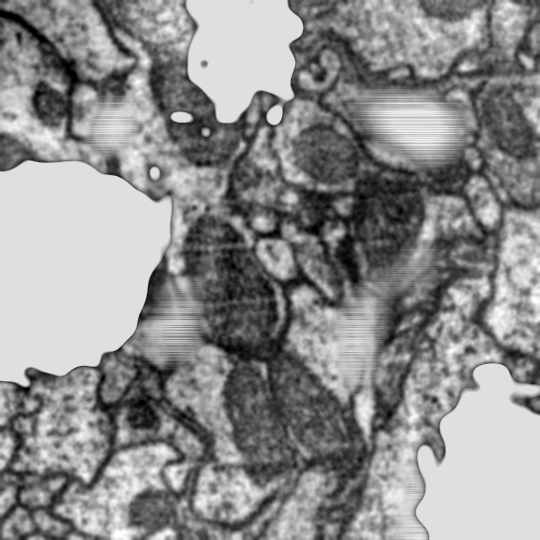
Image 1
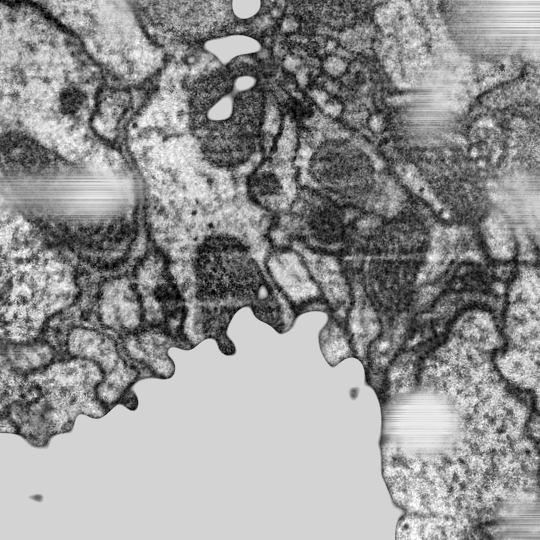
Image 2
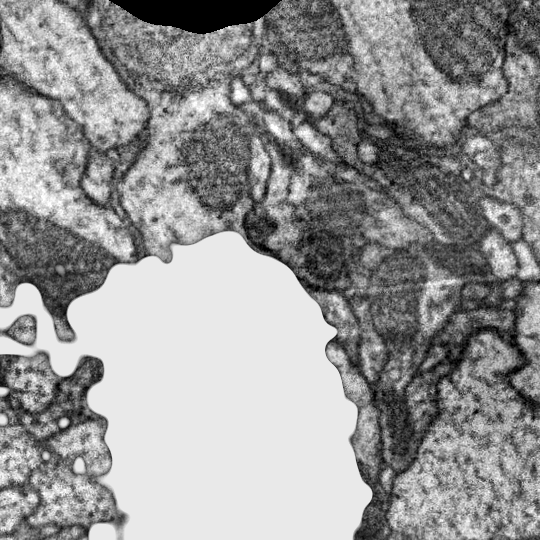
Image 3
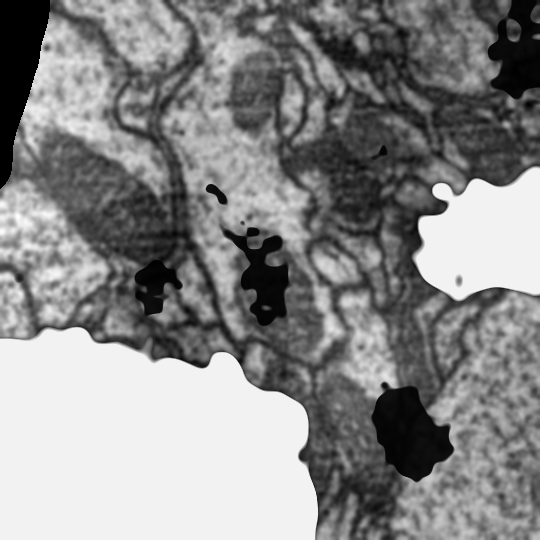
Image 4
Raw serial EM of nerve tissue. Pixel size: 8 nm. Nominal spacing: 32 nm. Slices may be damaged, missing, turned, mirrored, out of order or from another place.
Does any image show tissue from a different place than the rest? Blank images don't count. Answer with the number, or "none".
none

